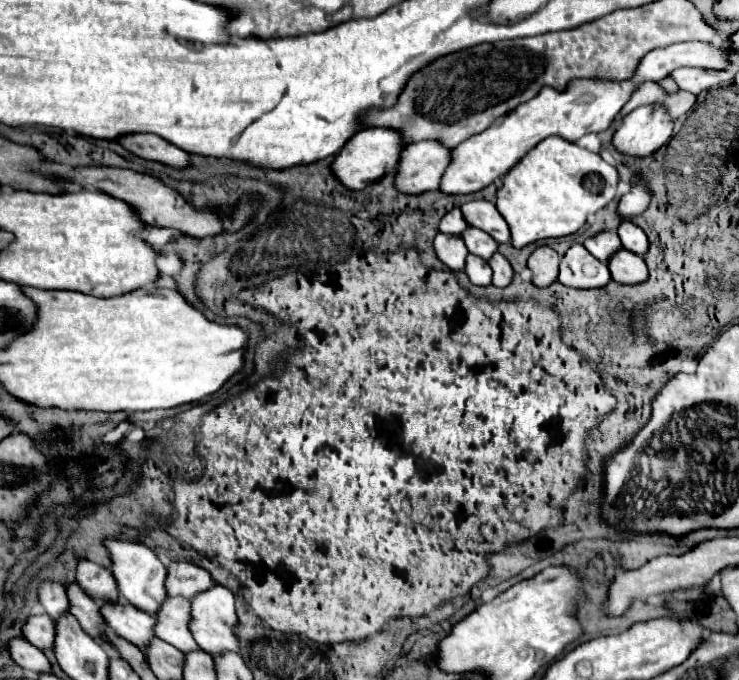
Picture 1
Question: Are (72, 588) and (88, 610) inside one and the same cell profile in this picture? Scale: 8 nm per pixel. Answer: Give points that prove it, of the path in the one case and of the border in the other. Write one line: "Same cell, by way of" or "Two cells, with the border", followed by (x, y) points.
Same cell, by way of (79, 599)

